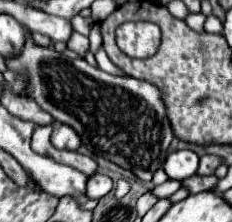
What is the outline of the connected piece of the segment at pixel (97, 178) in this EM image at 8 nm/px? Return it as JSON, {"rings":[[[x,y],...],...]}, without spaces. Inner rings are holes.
{"rings":[[[94,173],[90,179],[88,179],[88,189],[86,189],[86,195],[92,197],[92,199],[102,199],[104,195],[108,195],[114,187],[114,181],[108,177],[108,175],[102,175],[102,173]]]}

